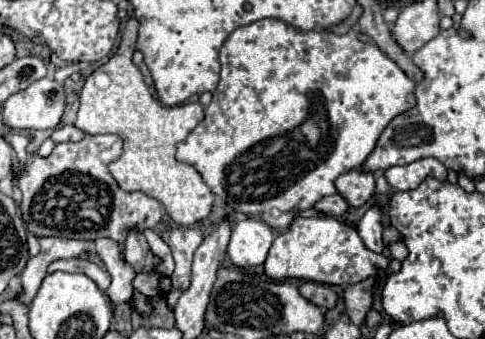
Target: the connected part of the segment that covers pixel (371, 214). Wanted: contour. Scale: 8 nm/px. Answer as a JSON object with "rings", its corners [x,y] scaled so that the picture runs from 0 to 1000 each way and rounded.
{"rings":[[[767,605],[751,640],[738,658],[738,693],[746,699],[751,723],[775,746],[788,746],[792,723],[788,723],[788,611],[784,605]]]}

